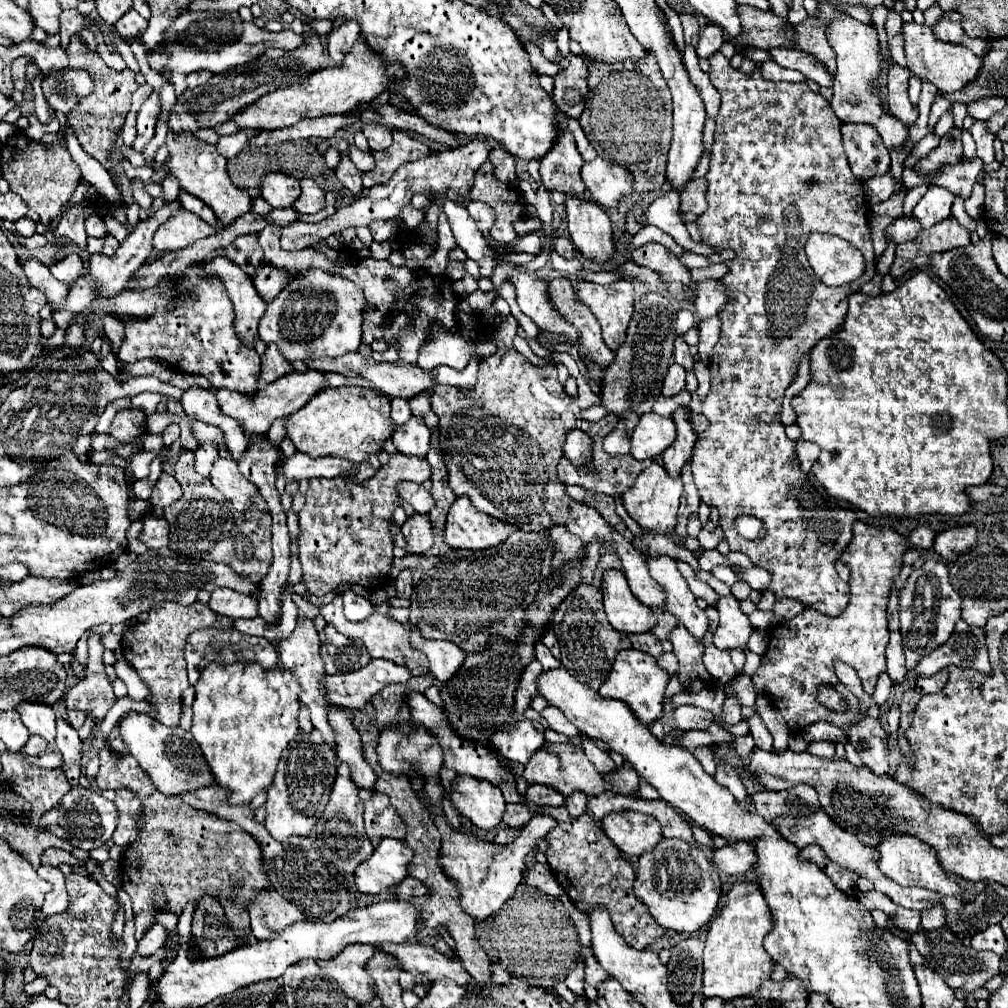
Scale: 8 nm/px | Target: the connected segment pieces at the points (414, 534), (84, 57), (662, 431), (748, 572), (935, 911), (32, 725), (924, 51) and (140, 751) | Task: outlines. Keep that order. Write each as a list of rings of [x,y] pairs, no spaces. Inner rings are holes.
[[[415,514],[413,518],[409,518],[403,528],[401,528],[403,536],[405,536],[405,552],[407,554],[427,554],[433,546],[433,532],[431,532],[431,524],[429,518],[425,514]]]
[[[73,36],[71,38],[71,44],[67,48],[67,56],[69,56],[67,70],[85,70],[85,72],[91,74],[91,78],[93,78],[93,92],[87,98],[81,98],[81,102],[77,102],[77,106],[73,110],[69,110],[67,122],[65,122],[63,130],[73,128],[75,136],[85,152],[98,160],[111,176],[115,176],[117,162],[113,160],[111,150],[113,150],[113,144],[115,144],[117,134],[123,128],[125,116],[129,112],[131,94],[137,90],[135,72],[131,72],[129,68],[123,70],[123,72],[111,70],[99,58],[97,52],[89,52],[89,48],[79,42],[79,36]]]
[[[643,414],[633,436],[631,436],[631,454],[637,460],[657,458],[675,442],[675,422],[669,416]]]
[[[743,568],[741,574],[743,574],[743,582],[747,582],[753,590],[759,592],[763,592],[771,582],[771,574],[763,568]]]
[[[941,904],[931,906],[929,910],[921,912],[921,926],[925,930],[933,930],[933,928],[943,928],[945,926],[945,912]]]
[[[21,702],[15,710],[31,734],[43,736],[49,744],[55,742],[55,712],[51,706],[39,702]]]
[[[915,22],[903,24],[903,38],[905,38],[907,68],[915,76],[933,82],[941,92],[957,92],[957,90],[961,90],[963,86],[967,86],[969,82],[973,82],[973,78],[977,78],[977,74],[981,70],[983,56],[975,56],[965,46],[947,44],[947,42],[937,40],[933,36],[931,28],[927,28],[927,26],[919,26]]]
[[[129,712],[121,718],[119,732],[127,742],[131,756],[151,776],[159,792],[167,796],[179,796],[183,792],[197,790],[201,786],[217,784],[213,778],[213,772],[209,770],[209,764],[205,762],[205,756],[201,754],[201,748],[197,746],[197,742],[193,742],[193,734],[183,730],[181,726],[169,728],[157,722],[155,718],[149,718],[147,714]]]

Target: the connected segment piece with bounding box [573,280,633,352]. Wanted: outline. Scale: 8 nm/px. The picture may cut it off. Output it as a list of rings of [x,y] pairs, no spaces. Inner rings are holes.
[[[617,280],[609,286],[577,282],[573,288],[581,302],[585,302],[599,320],[603,342],[609,350],[617,352],[617,348],[625,342],[625,330],[633,316],[633,284],[627,280]]]

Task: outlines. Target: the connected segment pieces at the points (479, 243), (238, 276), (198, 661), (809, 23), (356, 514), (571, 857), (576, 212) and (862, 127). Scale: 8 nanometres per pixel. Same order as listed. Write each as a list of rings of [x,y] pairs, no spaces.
[[[435,194],[435,200],[441,202],[441,206],[443,206],[443,212],[451,224],[457,246],[461,246],[465,250],[467,258],[471,258],[479,264],[481,276],[491,278],[493,270],[497,268],[497,254],[493,250],[493,246],[489,244],[489,240],[483,236],[483,232],[477,228],[475,220],[469,216],[467,208],[457,202],[451,202],[445,196]]]
[[[215,256],[205,264],[209,276],[215,276],[225,286],[229,300],[235,308],[235,330],[243,344],[253,346],[257,338],[257,324],[265,312],[265,300],[257,296],[253,290],[253,282],[249,274],[245,274],[237,264],[233,264],[227,256]]]
[[[203,628],[195,630],[189,634],[187,644],[185,644],[185,659],[187,663],[188,680],[195,684],[199,680],[199,672],[203,670],[205,664],[217,662],[217,664],[235,664],[235,662],[259,662],[265,668],[273,668],[277,664],[277,650],[275,646],[257,636],[245,636],[235,630],[221,630],[221,628]]]
[[[819,2],[819,10],[821,10],[819,18],[807,18],[795,26],[795,40],[793,42],[797,42],[797,46],[793,46],[793,48],[807,52],[807,54],[813,54],[829,70],[829,74],[835,74],[835,68],[837,68],[835,54],[825,38],[825,28],[827,28],[829,20],[841,18],[845,14],[825,2]]]
[[[393,454],[387,466],[381,466],[377,474],[365,482],[353,484],[345,476],[337,478],[313,478],[307,490],[307,502],[299,512],[299,560],[303,566],[303,580],[313,596],[325,596],[333,592],[341,582],[359,584],[365,588],[379,586],[387,582],[391,564],[393,564],[393,538],[391,538],[391,520],[393,510],[401,504],[401,496],[397,494],[397,482],[409,480],[423,484],[431,476],[431,466],[425,458]]]
[[[543,806],[541,810],[535,810],[535,814],[545,814],[557,820],[557,826],[545,836],[549,844],[545,856],[549,868],[557,876],[567,896],[575,902],[579,912],[591,914],[595,908],[605,908],[617,934],[621,934],[623,940],[635,950],[645,950],[649,944],[665,934],[667,928],[659,926],[649,916],[649,910],[633,894],[635,870],[631,862],[627,862],[625,856],[611,844],[611,840],[605,838],[599,822],[595,822],[589,814],[571,818],[563,806]]]
[[[565,198],[567,208],[567,226],[569,236],[577,250],[597,262],[603,264],[613,258],[615,242],[611,232],[611,222],[601,206],[595,206],[591,198]]]
[[[843,124],[841,128],[845,154],[853,174],[867,180],[877,174],[889,172],[889,150],[881,142],[881,136],[869,124]]]

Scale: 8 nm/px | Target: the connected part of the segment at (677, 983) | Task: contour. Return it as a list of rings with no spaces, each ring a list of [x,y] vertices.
[[[689,938],[671,948],[669,968],[669,992],[679,1006],[689,1006],[695,994],[703,986],[703,940]]]

